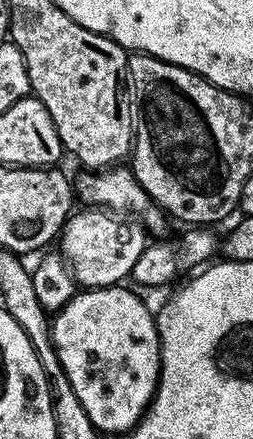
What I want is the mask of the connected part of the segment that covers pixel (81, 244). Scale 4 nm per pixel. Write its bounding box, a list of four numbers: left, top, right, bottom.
[61,209,148,289]

